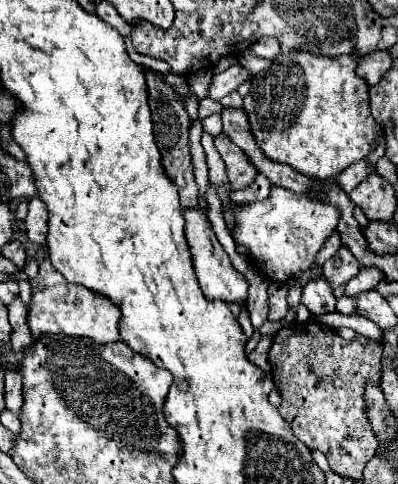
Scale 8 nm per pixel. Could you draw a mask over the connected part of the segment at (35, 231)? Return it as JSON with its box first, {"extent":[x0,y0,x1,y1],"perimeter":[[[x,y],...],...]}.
{"extent":[25,197,49,245],"perimeter":[[[33,197],[29,201],[29,213],[27,213],[25,225],[27,225],[29,241],[43,245],[49,229],[49,215],[45,215],[45,203],[41,203],[41,199]]]}

